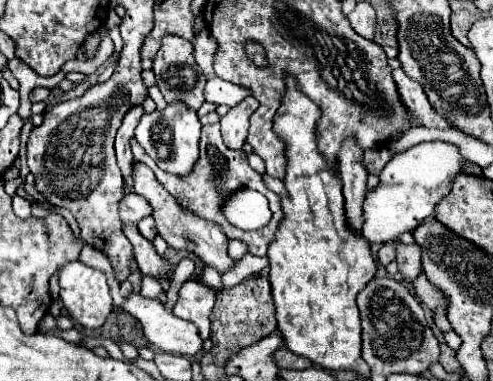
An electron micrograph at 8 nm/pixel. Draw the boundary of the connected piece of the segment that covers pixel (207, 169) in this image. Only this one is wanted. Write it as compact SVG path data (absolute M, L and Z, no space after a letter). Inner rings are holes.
M214 123L214 125L204 125L202 127L202 137L200 137L200 159L196 163L192 170L192 175L188 177L177 177L174 174L166 173L162 171L153 159L150 159L144 149L140 147L140 143L136 139L130 141L132 143L132 153L134 153L134 159L138 163L144 163L148 165L154 172L157 180L164 185L164 189L176 197L176 201L180 203L182 209L188 209L190 213L196 213L198 217L202 219L208 219L216 225L222 227L222 231L226 233L228 239L240 239L248 245L248 251L252 255L266 255L268 251L268 245L274 241L274 235L276 235L276 229L284 217L284 211L282 211L282 205L280 205L280 197L276 193L272 193L266 185L264 185L264 179L258 171L254 171L250 165L248 165L248 159L246 159L246 153L244 151L234 151L234 149L228 149L224 143L222 143L222 135L220 135L220 123ZM240 185L244 187L250 187L250 189L256 189L260 193L264 193L270 201L270 209L272 209L272 221L264 227L264 229L258 229L256 233L244 233L242 229L236 229L234 225L230 225L226 221L224 215L220 215L220 201L224 201L224 197L228 195L228 191L232 189L238 189Z

